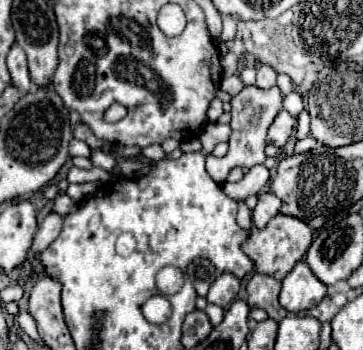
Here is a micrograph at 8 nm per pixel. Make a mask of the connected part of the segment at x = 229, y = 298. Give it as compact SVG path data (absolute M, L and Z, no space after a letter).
M226 273L226 275L220 275L212 283L206 299L208 299L208 303L214 303L214 305L218 305L222 309L228 309L230 303L236 299L238 289L240 289L240 281L234 275Z

